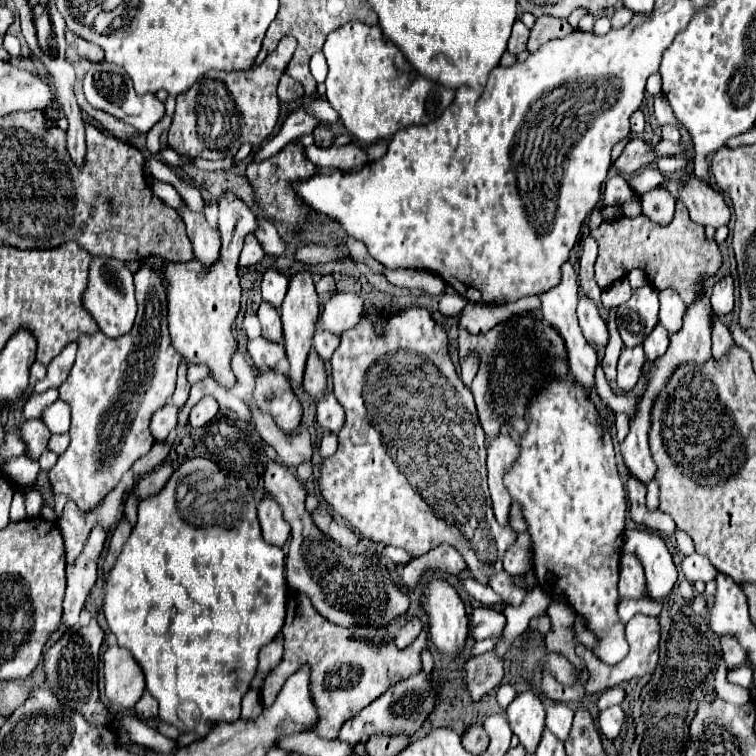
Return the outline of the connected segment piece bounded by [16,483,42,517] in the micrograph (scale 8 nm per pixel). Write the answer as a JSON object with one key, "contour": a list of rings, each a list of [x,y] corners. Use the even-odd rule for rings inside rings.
{"contour":[[[16,485],[16,491],[22,489],[22,493],[26,493],[26,513],[28,517],[38,517],[40,515],[40,507],[42,507],[42,495],[34,493],[30,487],[26,485]]]}

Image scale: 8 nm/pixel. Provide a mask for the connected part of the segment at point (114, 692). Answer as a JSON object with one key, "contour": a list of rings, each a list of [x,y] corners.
{"contour":[[[112,645],[104,653],[104,693],[110,707],[134,709],[142,697],[146,683],[140,665],[118,645]]]}

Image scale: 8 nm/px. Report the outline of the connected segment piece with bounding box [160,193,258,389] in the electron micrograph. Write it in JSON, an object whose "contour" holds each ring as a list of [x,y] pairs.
{"contour":[[[226,193],[220,199],[220,219],[218,219],[218,231],[222,235],[222,249],[220,257],[214,265],[198,265],[198,263],[172,263],[168,261],[160,271],[166,279],[166,299],[168,299],[168,325],[170,325],[170,335],[172,335],[172,345],[176,351],[188,359],[188,363],[206,363],[212,371],[212,375],[218,379],[218,383],[226,389],[236,385],[236,377],[230,369],[230,357],[234,353],[234,337],[230,331],[230,325],[234,323],[240,307],[240,279],[238,279],[238,257],[242,251],[244,237],[248,233],[254,233],[258,229],[258,217],[254,211],[242,203],[238,197]]]}

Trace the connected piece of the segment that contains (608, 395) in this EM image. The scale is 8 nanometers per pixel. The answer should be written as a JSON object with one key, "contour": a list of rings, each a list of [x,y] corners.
{"contour":[[[600,361],[596,365],[594,379],[596,379],[596,389],[598,389],[598,395],[600,395],[602,402],[610,406],[613,411],[626,413],[630,419],[634,419],[634,393],[638,393],[638,385],[634,389],[630,389],[630,393],[626,393],[626,391],[613,393],[608,381],[606,381],[606,377],[604,377]]]}

